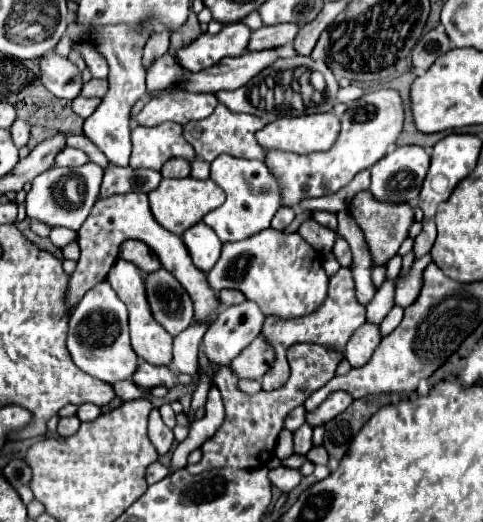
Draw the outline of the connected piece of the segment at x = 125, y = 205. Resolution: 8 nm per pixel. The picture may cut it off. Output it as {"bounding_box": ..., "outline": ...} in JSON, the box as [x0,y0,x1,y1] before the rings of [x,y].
{"bounding_box":[67,192,219,320],"outline":[[[131,192],[131,194],[115,194],[109,198],[97,198],[89,218],[85,220],[85,226],[77,232],[77,244],[81,248],[81,258],[77,262],[75,272],[69,276],[69,286],[67,286],[67,306],[75,308],[81,298],[85,296],[87,290],[97,286],[97,282],[103,282],[107,278],[107,272],[117,260],[119,246],[121,242],[135,238],[145,242],[157,258],[161,258],[161,264],[165,270],[175,274],[175,278],[181,282],[181,286],[189,292],[193,304],[195,304],[195,320],[205,318],[205,314],[213,314],[213,310],[219,310],[219,302],[213,292],[209,292],[209,286],[205,286],[205,274],[197,270],[189,258],[189,252],[185,250],[185,244],[181,242],[181,236],[175,236],[173,232],[165,230],[155,222],[149,204],[147,204],[147,194],[141,192]]]}

